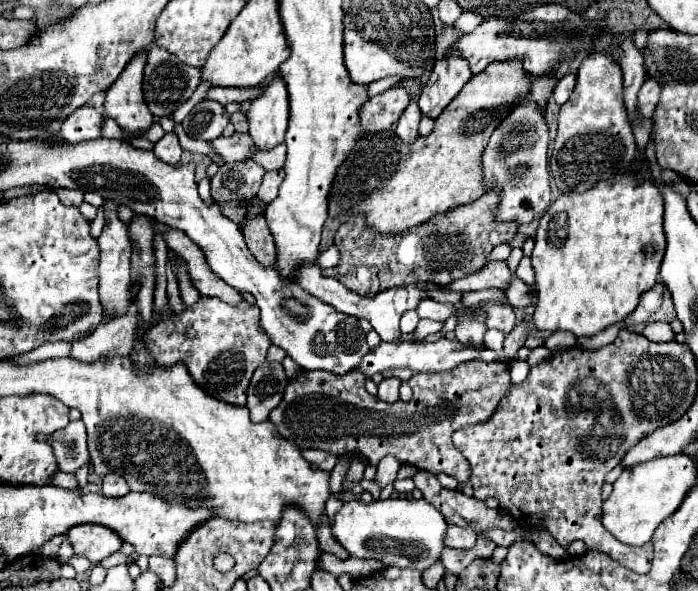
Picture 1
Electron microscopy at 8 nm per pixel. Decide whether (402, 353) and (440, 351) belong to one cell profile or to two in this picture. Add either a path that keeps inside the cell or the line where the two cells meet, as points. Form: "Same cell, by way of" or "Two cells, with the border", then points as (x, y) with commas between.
Same cell, by way of (421, 356)

